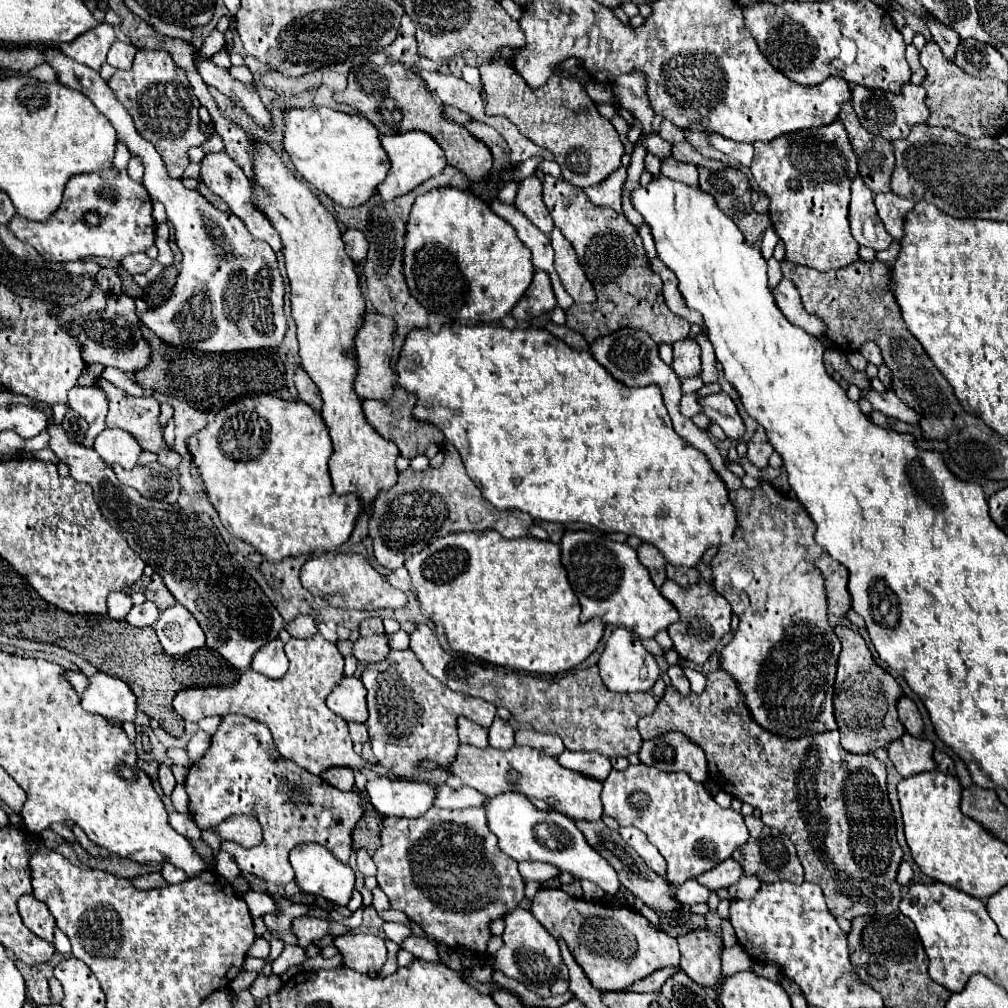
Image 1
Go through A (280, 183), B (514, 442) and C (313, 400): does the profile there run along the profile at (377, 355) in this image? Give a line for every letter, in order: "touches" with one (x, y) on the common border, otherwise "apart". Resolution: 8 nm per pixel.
A: touches (356, 358)
B: touches (395, 373)
C: apart

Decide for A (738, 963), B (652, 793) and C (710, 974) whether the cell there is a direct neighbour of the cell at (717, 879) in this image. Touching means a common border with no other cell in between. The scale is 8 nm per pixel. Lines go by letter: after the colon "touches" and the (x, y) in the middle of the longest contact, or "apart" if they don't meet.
A: apart
B: touches (714, 866)
C: apart

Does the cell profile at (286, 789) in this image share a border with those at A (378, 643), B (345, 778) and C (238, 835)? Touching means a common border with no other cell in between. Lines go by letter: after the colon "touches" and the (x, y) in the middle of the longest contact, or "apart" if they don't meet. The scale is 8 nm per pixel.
A: apart
B: touches (334, 785)
C: touches (236, 841)

